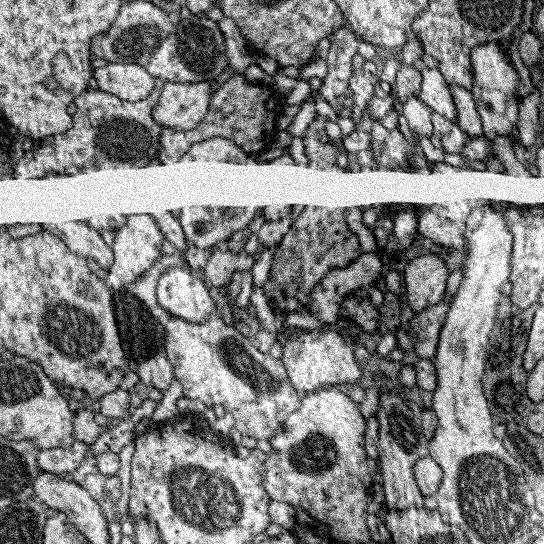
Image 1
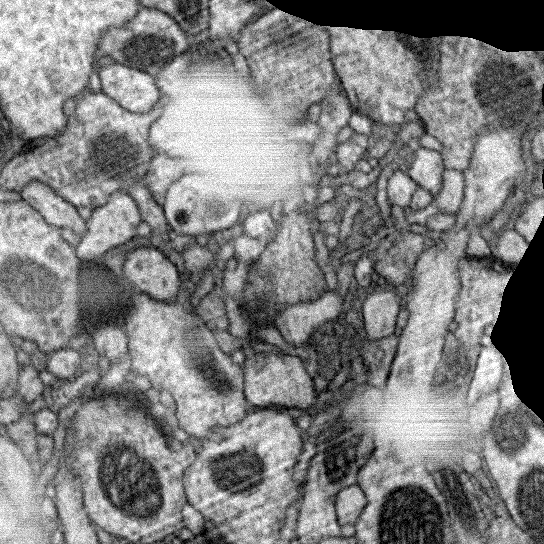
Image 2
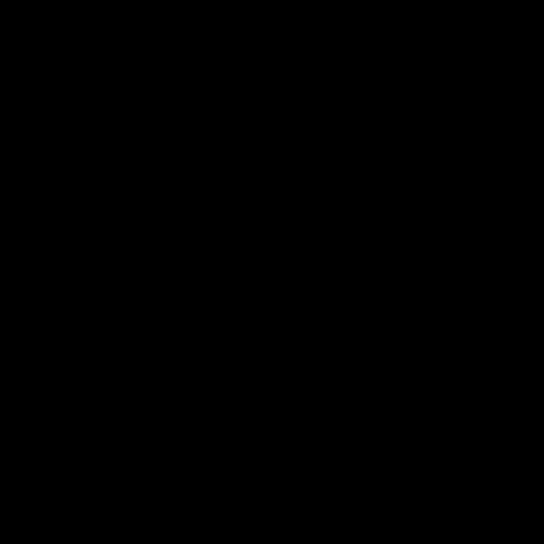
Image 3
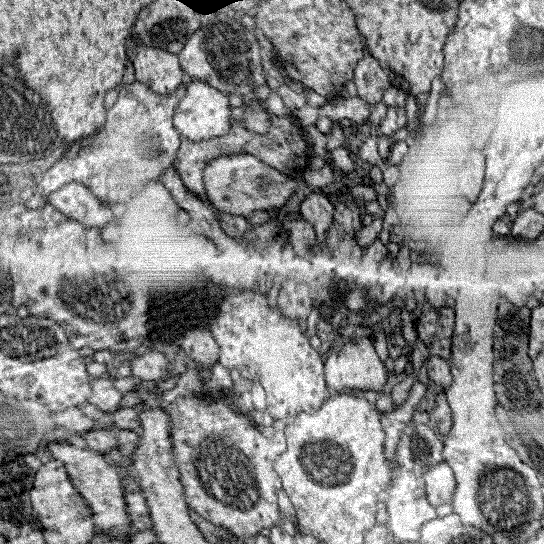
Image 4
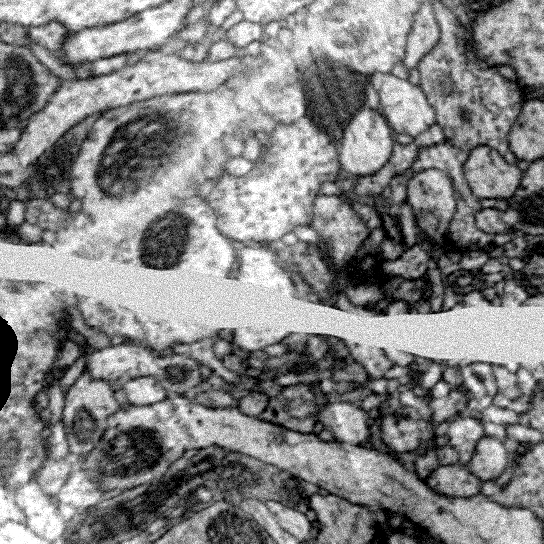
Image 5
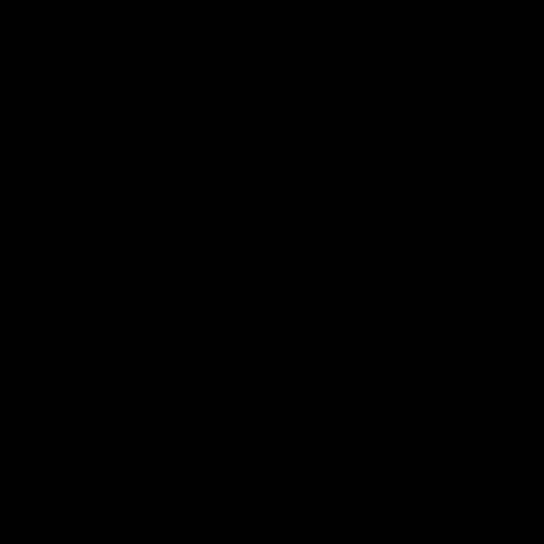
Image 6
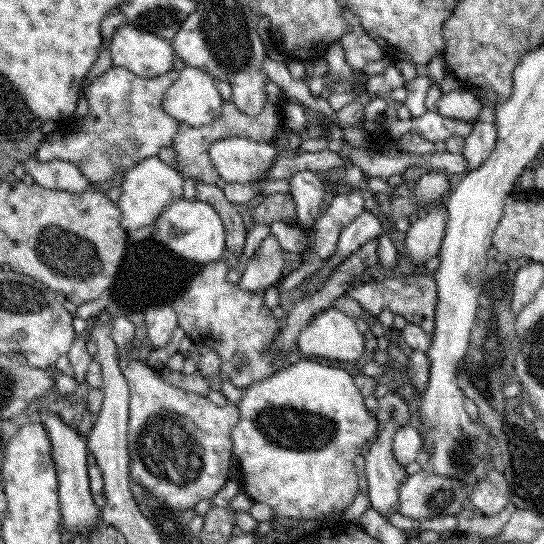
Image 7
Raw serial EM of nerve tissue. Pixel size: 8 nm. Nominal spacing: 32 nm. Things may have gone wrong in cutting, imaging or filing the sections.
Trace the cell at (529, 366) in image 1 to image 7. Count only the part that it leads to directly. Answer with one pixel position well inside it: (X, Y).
(527, 282)

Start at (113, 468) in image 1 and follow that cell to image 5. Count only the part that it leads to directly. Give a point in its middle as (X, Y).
(222, 50)

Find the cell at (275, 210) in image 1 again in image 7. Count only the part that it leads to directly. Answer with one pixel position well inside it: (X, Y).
(308, 190)

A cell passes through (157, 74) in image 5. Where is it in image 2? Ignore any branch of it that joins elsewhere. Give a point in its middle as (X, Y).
(80, 533)

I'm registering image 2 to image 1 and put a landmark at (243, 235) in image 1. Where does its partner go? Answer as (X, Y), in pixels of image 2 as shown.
(222, 237)

